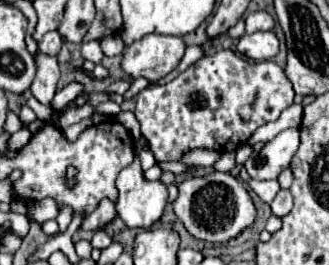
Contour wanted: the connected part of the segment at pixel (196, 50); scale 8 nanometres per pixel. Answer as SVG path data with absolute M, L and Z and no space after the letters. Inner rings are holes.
M189 46L187 47L183 58L181 59L179 65L164 78L156 81L159 84L165 84L175 77L178 76L181 72L185 71L190 65L193 65L198 60L200 60L204 56L204 52L202 51L200 46Z

